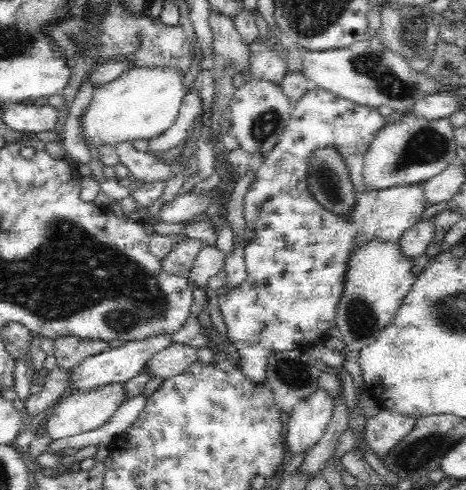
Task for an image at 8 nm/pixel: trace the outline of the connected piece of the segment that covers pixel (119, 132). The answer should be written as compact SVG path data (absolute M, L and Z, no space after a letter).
M174 65L134 67L97 87L81 120L84 141L99 147L159 137L177 119L185 97L179 71Z

